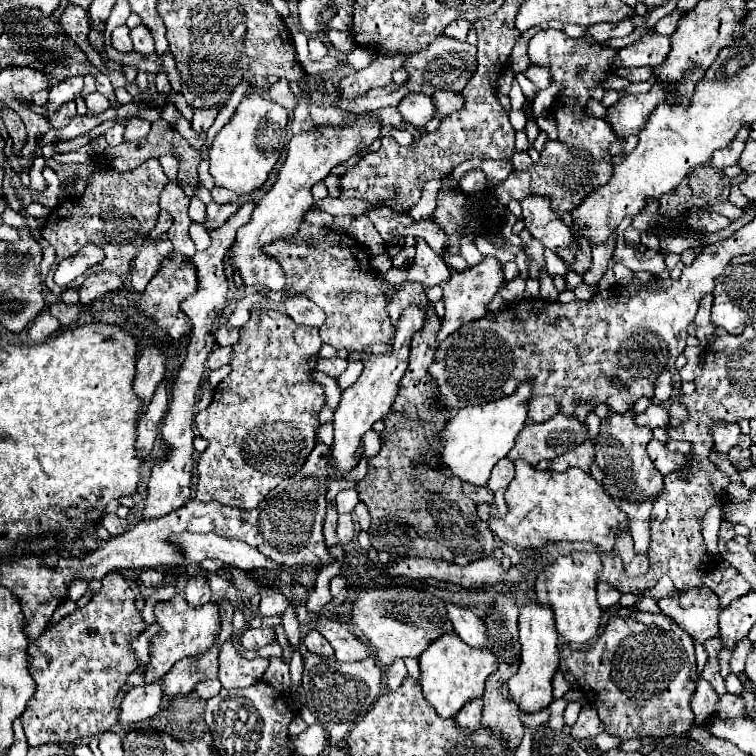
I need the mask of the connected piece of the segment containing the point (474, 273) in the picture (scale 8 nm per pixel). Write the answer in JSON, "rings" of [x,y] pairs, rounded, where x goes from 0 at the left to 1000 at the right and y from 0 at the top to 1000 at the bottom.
{"rings":[[[646,339],[638,349],[627,352],[624,357],[601,360],[598,368],[595,368],[595,373],[585,376],[585,386],[587,386],[587,392],[585,392],[585,397],[587,397],[587,423],[585,423],[585,431],[579,437],[577,452],[582,455],[590,444],[595,444],[598,439],[603,439],[611,429],[640,421],[646,415],[648,397],[653,394],[653,389],[664,378],[664,370],[667,370],[664,349],[656,341],[651,341],[651,339]]]}

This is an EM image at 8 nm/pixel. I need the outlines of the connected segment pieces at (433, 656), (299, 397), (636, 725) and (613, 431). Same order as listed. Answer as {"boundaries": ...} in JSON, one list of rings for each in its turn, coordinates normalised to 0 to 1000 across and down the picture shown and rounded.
{"boundaries":[[[[601,836],[579,844],[556,868],[556,902],[563,929],[577,939],[582,950],[601,950],[606,939],[627,923],[640,918],[643,897],[659,886],[659,873],[646,860],[627,860],[616,854]]],[[[354,407],[331,410],[331,423],[317,434],[317,447],[307,458],[307,492],[286,511],[280,534],[257,553],[265,577],[275,582],[275,593],[262,606],[265,632],[259,661],[286,661],[299,669],[333,675],[360,646],[386,632],[399,619],[418,590],[418,569],[423,563],[421,545],[431,526],[426,511],[413,503],[413,487],[407,484],[407,476],[421,471],[423,458],[421,437],[389,429],[381,415]]],[[[839,807],[831,817],[807,815],[796,841],[780,860],[754,860],[746,854],[741,881],[743,886],[754,886],[762,894],[762,902],[778,929],[791,937],[794,952],[799,955],[804,971],[812,971],[823,979],[852,974],[873,976],[910,968],[918,958],[918,944],[913,939],[913,923],[923,902],[918,847],[881,812]]],[[[833,542],[828,548],[804,545],[804,553],[796,556],[794,574],[788,579],[788,611],[799,624],[796,643],[815,667],[823,661],[865,664],[865,659],[876,653],[878,648],[876,627],[870,627],[865,616],[860,616],[860,606],[854,601],[854,590],[860,582],[862,582],[862,569],[839,563],[839,548]]]]}

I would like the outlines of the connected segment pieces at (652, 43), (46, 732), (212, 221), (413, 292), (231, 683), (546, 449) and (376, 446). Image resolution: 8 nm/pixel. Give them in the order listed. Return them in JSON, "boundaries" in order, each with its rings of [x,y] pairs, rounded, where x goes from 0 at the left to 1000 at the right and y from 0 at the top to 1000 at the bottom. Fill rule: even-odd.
{"boundaries":[[[[854,40],[849,50],[844,50],[841,56],[817,66],[810,87],[820,87],[820,90],[862,87],[865,90],[865,87],[870,87],[870,82],[876,82],[881,77],[884,69],[886,69],[886,50],[873,48],[862,40]]],[[[146,757],[140,765],[135,765],[135,780],[122,788],[111,804],[101,804],[101,810],[90,812],[82,823],[69,825],[56,839],[56,844],[50,844],[50,849],[37,854],[37,886],[48,902],[48,915],[40,923],[34,942],[29,944],[37,987],[56,987],[66,981],[98,987],[119,974],[146,968],[156,955],[156,937],[151,934],[151,923],[167,905],[169,892],[180,886],[180,873],[169,860],[169,849],[190,833],[190,820],[177,796],[180,786],[169,770],[156,757]]],[[[278,267],[272,272],[272,294],[267,294],[267,299],[272,302],[272,307],[280,307],[280,302],[288,302],[291,296],[296,296],[310,280],[315,278],[315,270],[283,270]]],[[[534,373],[521,386],[516,386],[513,418],[516,418],[519,429],[524,429],[534,407],[540,407],[540,405],[556,405],[558,407],[558,402],[569,402],[566,392],[561,389],[561,381],[548,376],[548,373]]],[[[294,854],[294,910],[325,910],[333,907],[336,902],[347,899],[352,884],[354,884],[357,870],[339,870],[339,873],[325,873],[317,865],[312,865],[310,854]]],[[[735,548],[735,553],[696,563],[672,601],[675,611],[696,608],[698,614],[712,614],[714,608],[733,608],[749,595],[767,590],[775,577],[775,563],[762,553],[749,553]]],[[[495,569],[484,571],[481,579],[479,579],[479,585],[481,585],[481,603],[484,606],[492,606],[503,595],[503,574],[495,571]]]]}

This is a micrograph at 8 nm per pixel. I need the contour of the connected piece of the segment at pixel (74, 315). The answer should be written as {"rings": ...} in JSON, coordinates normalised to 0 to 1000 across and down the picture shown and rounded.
{"rings":[[[77,399],[77,402],[69,402],[63,410],[66,410],[66,415],[77,418],[77,421],[79,421],[79,426],[82,426],[85,431],[90,431],[90,429],[95,429],[95,426],[101,426],[101,423],[103,423],[103,415],[106,415],[108,405],[106,405],[106,402],[93,405],[93,402]]]}

